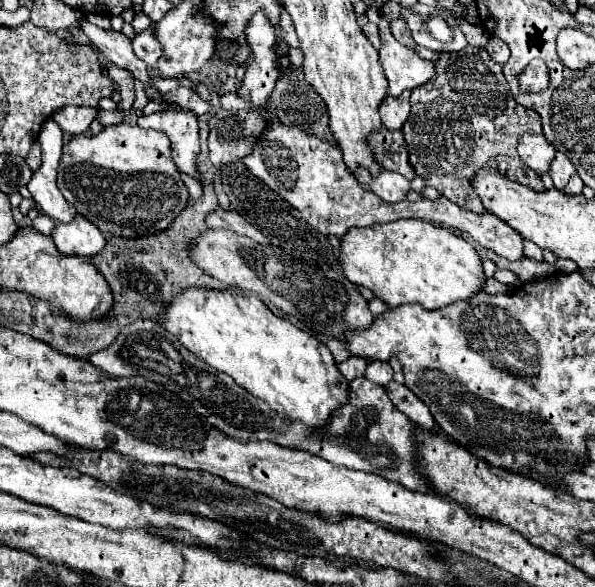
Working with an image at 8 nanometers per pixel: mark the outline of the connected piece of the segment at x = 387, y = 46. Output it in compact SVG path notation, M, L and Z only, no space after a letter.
M383 17L379 23L381 49L379 63L389 81L389 95L399 97L405 89L415 89L435 79L435 65L427 59L421 59L413 49L401 45L385 25Z

